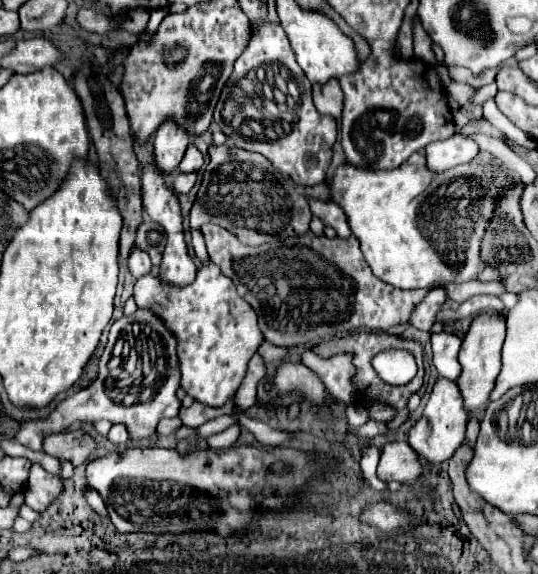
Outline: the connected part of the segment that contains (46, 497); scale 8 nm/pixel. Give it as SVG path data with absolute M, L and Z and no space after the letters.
M32 464L28 478L28 492L25 494L25 503L36 510L44 512L62 490L62 480L48 474L40 464Z

